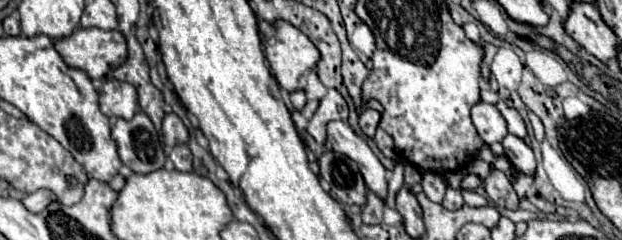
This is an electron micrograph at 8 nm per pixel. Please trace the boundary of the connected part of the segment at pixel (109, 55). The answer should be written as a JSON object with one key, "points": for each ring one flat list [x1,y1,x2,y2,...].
{"points":[[79,27,69,37,57,39,53,45,69,67,77,67,77,69,85,71,91,79,99,79,99,77,103,79,109,69,121,65,127,59,127,41,125,41,123,33,117,29,105,31,105,29,97,29,97,27]]}

